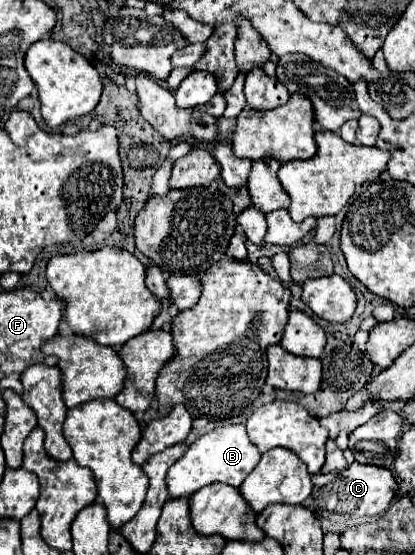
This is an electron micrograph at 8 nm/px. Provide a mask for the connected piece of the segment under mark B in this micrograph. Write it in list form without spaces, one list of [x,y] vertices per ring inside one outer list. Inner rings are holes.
[[[244,424],[214,428],[212,432],[200,436],[196,442],[192,442],[188,446],[186,454],[168,470],[166,484],[168,484],[170,498],[190,496],[196,490],[212,484],[212,482],[226,482],[230,486],[240,486],[258,462],[260,462],[260,450],[250,442]]]

